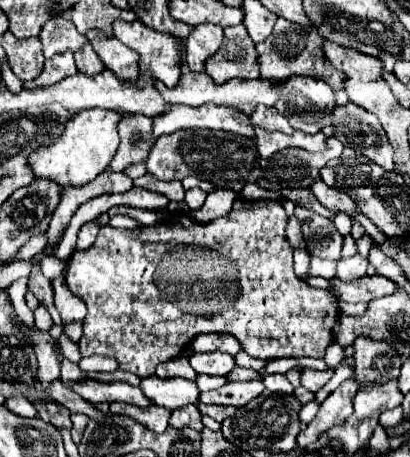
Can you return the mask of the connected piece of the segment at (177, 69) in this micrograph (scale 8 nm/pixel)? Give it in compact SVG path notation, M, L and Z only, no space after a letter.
M118 19L114 23L114 37L122 41L126 47L134 49L140 53L140 73L150 71L158 81L162 81L168 89L178 85L178 79L182 75L182 65L184 65L184 55L182 55L182 43L178 37L170 33L158 33L146 27L140 19L128 23L124 19Z

